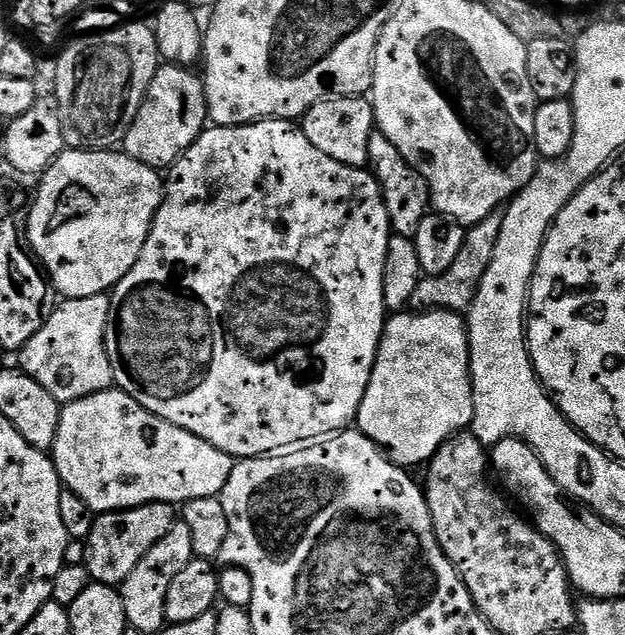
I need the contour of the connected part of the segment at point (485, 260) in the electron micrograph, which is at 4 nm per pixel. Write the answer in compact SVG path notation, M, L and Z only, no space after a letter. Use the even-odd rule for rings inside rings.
M501 212L488 215L479 225L471 225L466 229L464 247L460 251L458 261L435 277L423 276L420 287L412 294L409 308L416 313L429 313L431 309L448 309L452 313L465 314L470 304L476 299L480 291L480 283L496 255L496 243L500 243L500 231L502 230Z

